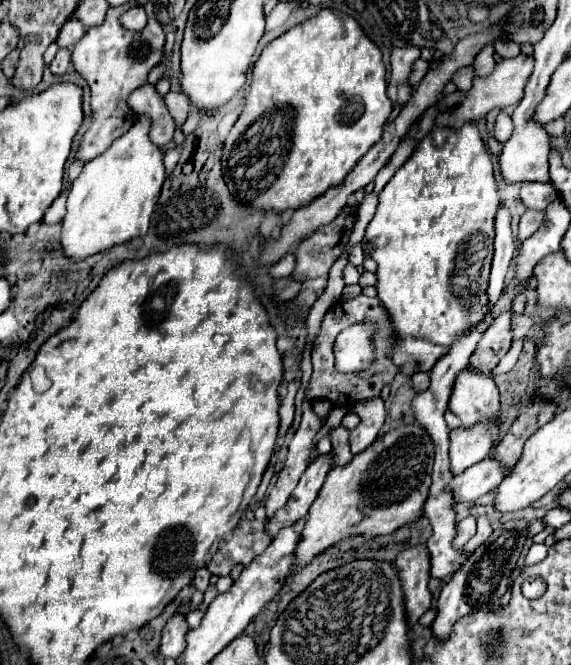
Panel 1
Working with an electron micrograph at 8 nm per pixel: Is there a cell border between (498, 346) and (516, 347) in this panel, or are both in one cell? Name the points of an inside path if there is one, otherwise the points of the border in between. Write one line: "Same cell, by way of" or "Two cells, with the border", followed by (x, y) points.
Two cells, with the border (489, 373), (494, 368), (496, 368), (496, 366), (498, 366), (500, 360), (502, 360), (505, 354), (510, 350), (511, 343)

